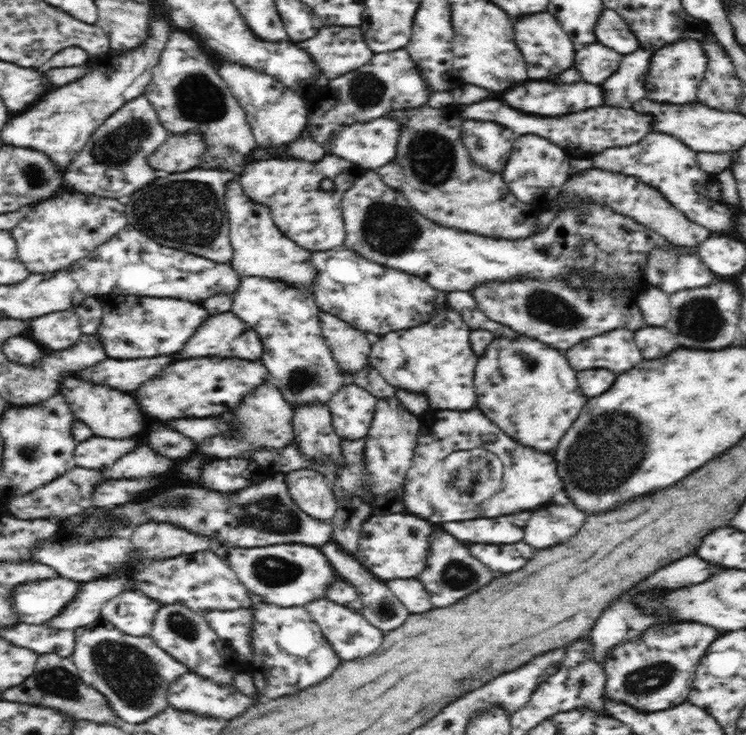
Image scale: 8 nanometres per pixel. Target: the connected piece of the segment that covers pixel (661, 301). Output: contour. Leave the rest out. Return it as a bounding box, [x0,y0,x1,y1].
[638,286,671,326]

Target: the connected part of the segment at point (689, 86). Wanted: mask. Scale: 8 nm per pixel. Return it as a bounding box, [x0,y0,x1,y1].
[645,39,708,104]

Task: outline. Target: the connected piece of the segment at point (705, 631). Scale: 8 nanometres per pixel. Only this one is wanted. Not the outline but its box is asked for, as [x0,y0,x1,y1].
[602,621,723,712]

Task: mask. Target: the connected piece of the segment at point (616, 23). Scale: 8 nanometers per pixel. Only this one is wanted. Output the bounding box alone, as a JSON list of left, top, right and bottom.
[594,8,638,54]

